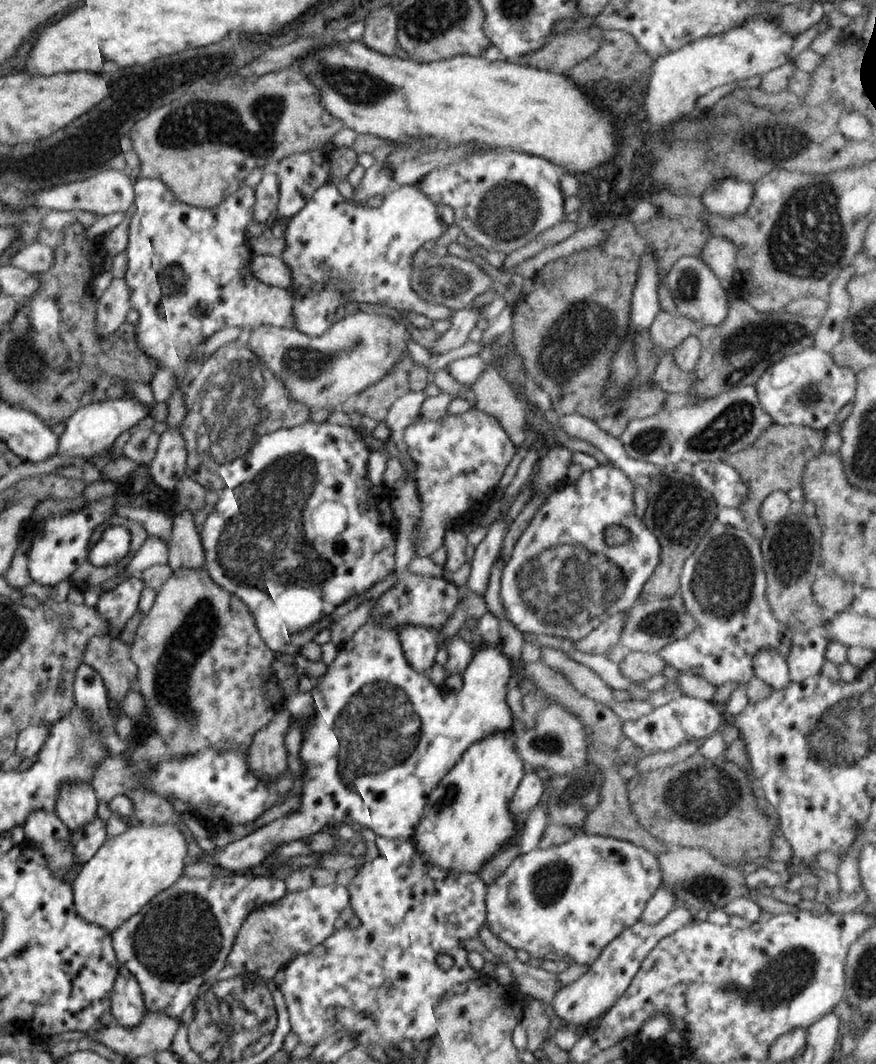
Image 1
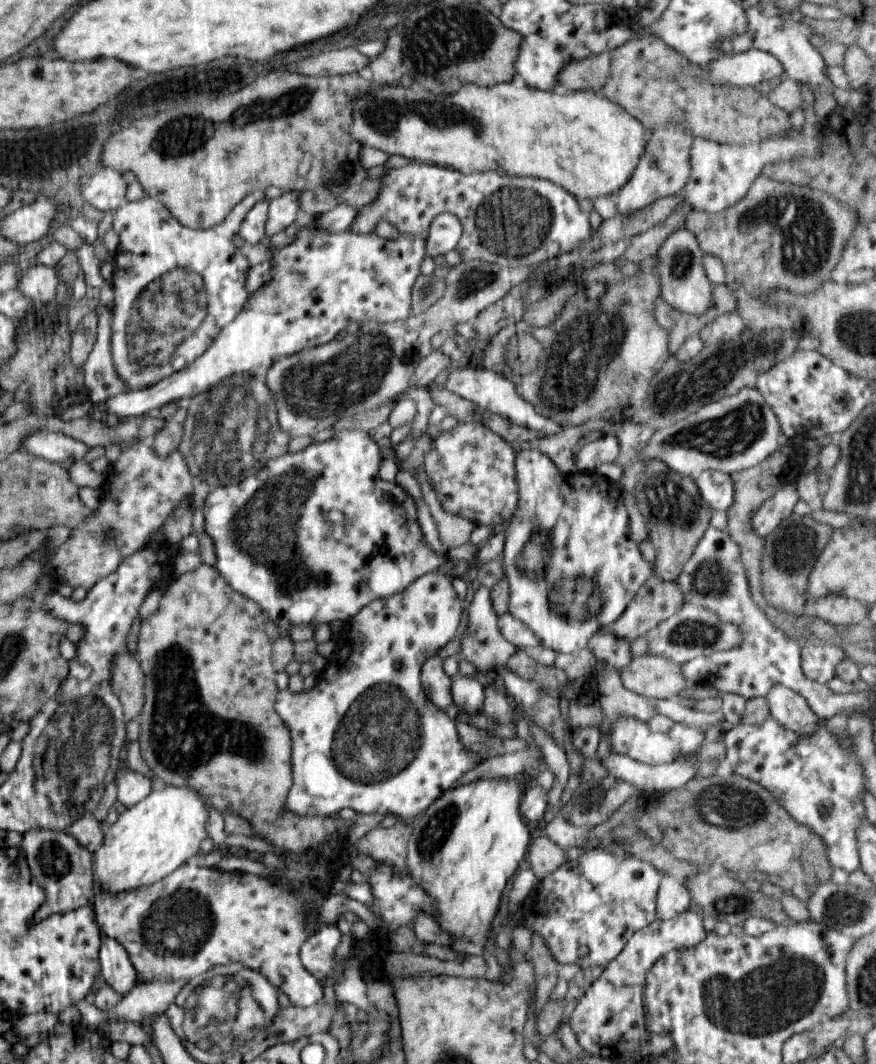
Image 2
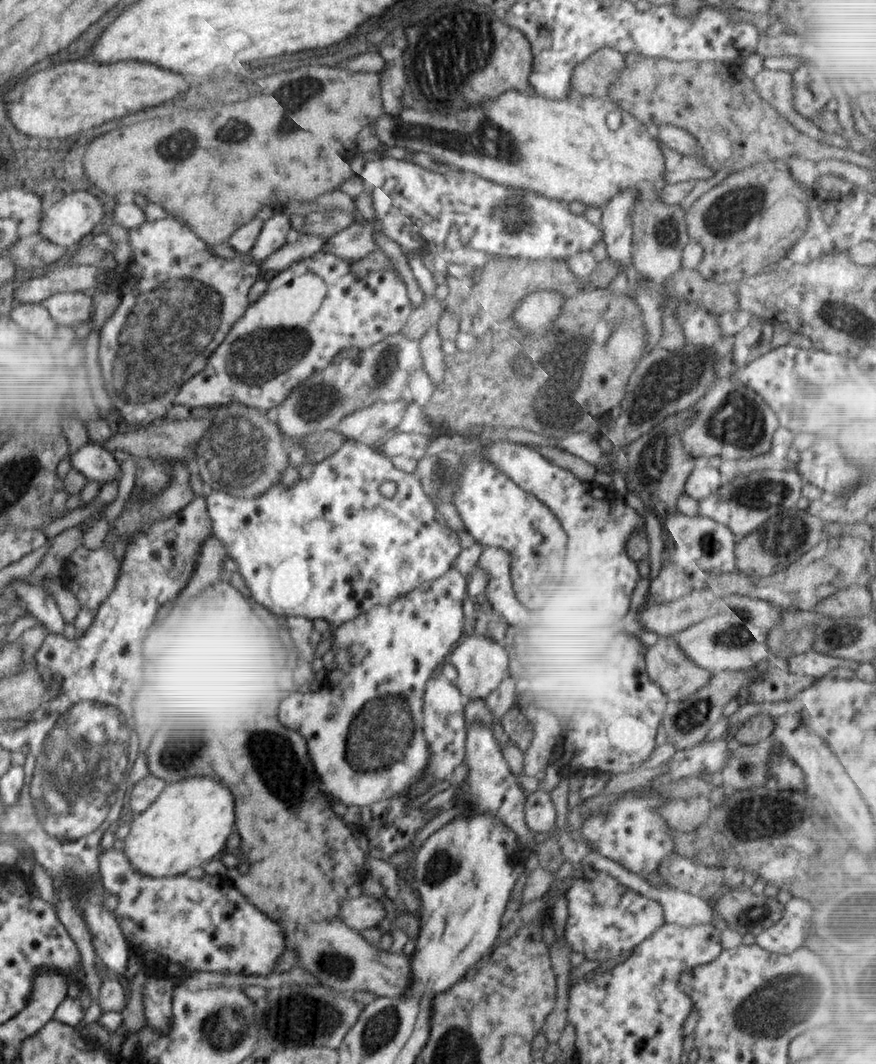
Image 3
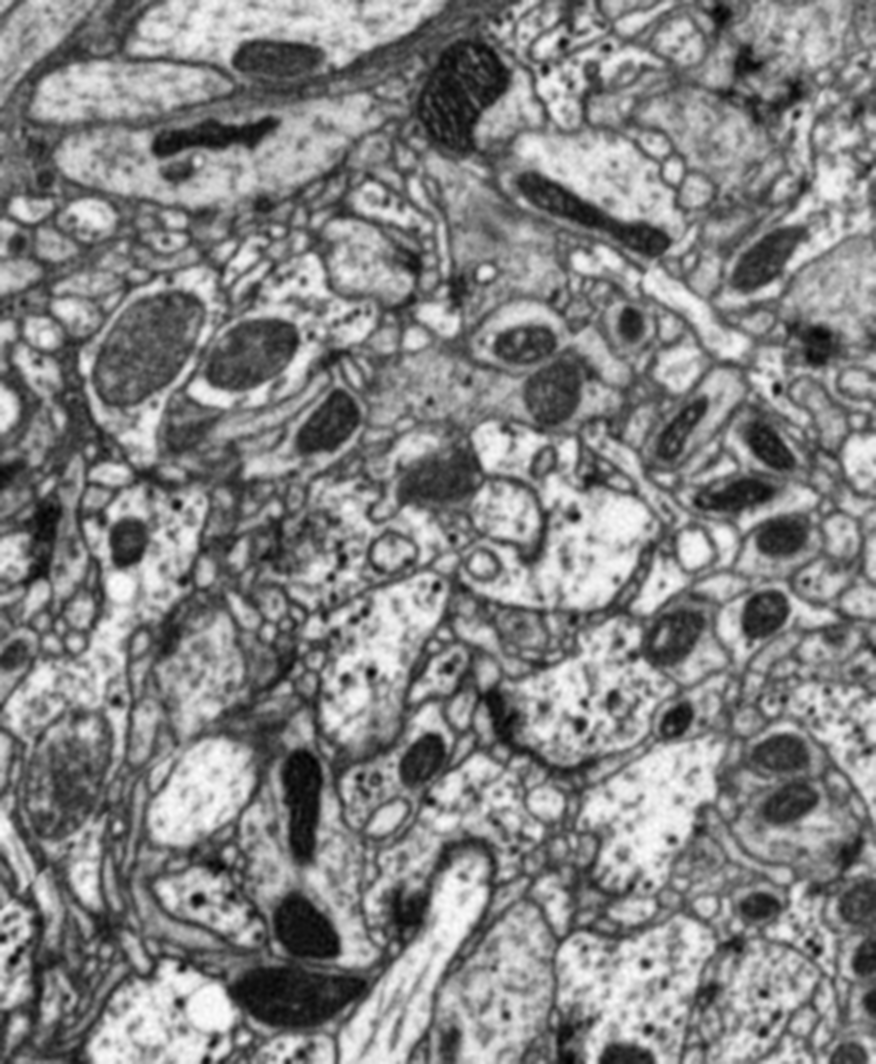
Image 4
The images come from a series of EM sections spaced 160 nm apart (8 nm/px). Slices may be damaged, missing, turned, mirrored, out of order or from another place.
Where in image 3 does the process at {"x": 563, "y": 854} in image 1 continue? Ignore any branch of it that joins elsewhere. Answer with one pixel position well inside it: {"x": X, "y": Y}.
{"x": 605, "y": 919}

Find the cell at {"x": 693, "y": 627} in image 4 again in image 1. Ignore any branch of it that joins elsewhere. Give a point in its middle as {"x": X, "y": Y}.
{"x": 636, "y": 666}

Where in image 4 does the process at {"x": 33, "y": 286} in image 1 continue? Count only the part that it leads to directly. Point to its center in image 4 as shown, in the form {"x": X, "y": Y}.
{"x": 82, "y": 317}

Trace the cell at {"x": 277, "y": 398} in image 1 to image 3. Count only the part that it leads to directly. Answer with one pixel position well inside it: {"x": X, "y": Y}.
{"x": 244, "y": 454}

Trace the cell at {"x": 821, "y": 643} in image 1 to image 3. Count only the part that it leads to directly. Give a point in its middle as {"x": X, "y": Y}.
{"x": 817, "y": 664}

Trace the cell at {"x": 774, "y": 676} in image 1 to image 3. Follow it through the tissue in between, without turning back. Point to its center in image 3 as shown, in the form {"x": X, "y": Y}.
{"x": 827, "y": 780}

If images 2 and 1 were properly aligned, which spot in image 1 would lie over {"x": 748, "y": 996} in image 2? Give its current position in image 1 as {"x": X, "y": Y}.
{"x": 744, "y": 985}

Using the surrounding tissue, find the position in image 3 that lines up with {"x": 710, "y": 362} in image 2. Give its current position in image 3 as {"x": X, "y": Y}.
{"x": 703, "y": 354}

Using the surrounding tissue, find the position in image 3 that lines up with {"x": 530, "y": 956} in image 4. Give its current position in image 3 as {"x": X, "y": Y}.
{"x": 530, "y": 971}

